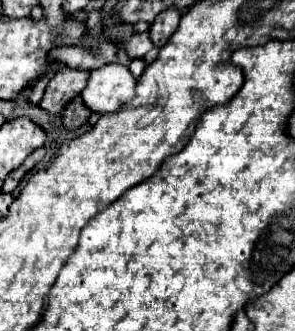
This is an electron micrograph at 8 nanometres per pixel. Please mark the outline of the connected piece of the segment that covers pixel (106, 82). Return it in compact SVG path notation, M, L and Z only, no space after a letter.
M108 63L100 69L90 71L88 85L80 93L86 107L94 113L112 113L120 105L128 103L134 97L136 77L126 65Z

